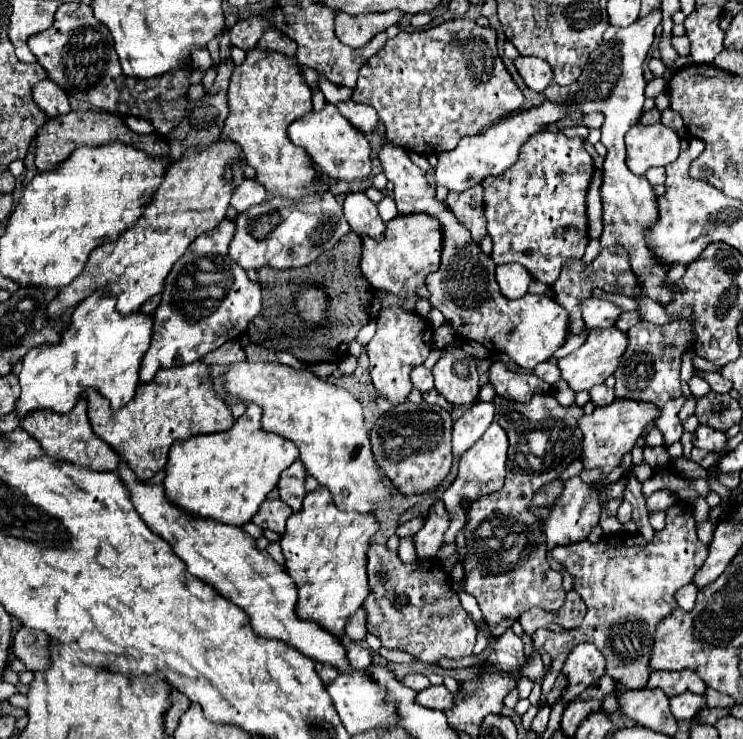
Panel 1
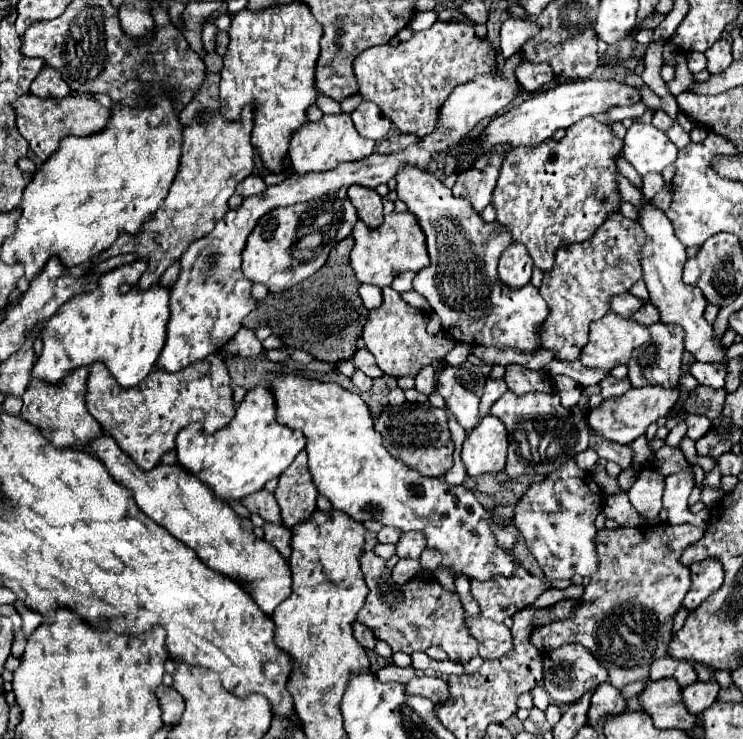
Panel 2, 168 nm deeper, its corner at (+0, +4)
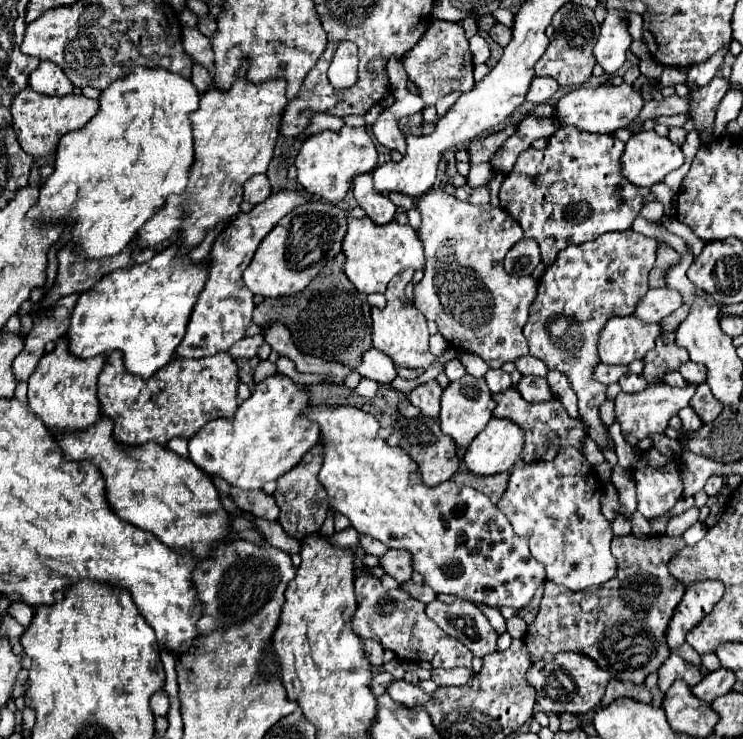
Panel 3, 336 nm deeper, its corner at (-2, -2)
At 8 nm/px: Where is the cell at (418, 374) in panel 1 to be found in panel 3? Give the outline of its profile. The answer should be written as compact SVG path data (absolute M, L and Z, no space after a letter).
M430 381L430 383L420 385L414 391L410 391L406 395L406 399L414 407L418 407L424 417L438 419L438 413L440 413L440 395L442 395L442 387L438 385L438 381Z

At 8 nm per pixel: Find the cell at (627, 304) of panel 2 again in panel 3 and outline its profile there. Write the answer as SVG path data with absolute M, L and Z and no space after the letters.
M650 289L638 303L634 315L642 321L662 321L682 305L682 295L674 289Z

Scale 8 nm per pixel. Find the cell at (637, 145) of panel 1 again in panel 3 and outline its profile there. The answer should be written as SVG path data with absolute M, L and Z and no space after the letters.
M640 131L628 139L620 157L620 171L630 183L652 187L682 163L682 149L668 137L660 137L656 131Z

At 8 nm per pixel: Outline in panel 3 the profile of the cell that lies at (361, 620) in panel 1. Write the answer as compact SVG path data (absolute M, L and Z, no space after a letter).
M372 639L364 641L364 655L370 661L370 665L380 667L382 665L382 653L384 653L384 649L376 641L372 641Z

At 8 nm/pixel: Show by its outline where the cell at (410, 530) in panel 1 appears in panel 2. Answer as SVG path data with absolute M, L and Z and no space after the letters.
M384 527L380 533L378 533L378 541L380 543L398 543L402 531L396 531L396 527Z

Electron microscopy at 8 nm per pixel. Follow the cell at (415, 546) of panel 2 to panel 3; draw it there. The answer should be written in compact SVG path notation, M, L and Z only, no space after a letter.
M390 549L380 557L380 567L386 575L394 577L400 585L412 577L412 557L404 549Z

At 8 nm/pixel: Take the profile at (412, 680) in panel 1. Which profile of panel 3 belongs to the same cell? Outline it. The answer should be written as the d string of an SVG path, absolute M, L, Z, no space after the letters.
M386 671L374 675L372 681L370 681L370 689L372 689L372 693L374 693L376 697L382 695L382 693L386 693L386 687L388 687L388 683L390 683L392 679L394 679L394 677L392 677L390 673L386 673Z

